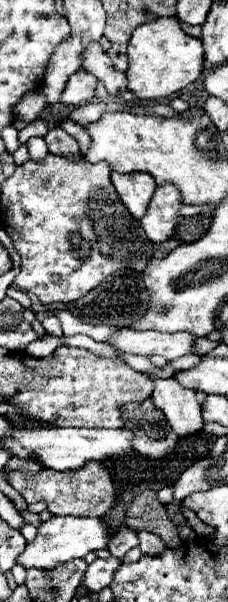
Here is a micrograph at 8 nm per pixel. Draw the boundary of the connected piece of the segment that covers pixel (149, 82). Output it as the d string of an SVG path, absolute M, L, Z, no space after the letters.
M156 18L148 24L138 26L132 32L128 44L128 90L140 100L162 100L168 98L202 74L204 48L198 38L182 32L178 18Z

